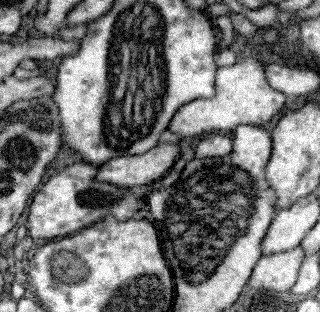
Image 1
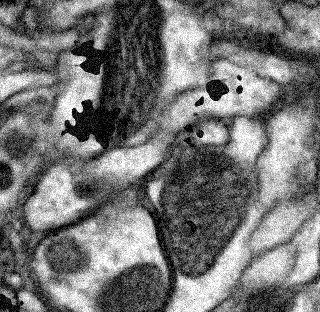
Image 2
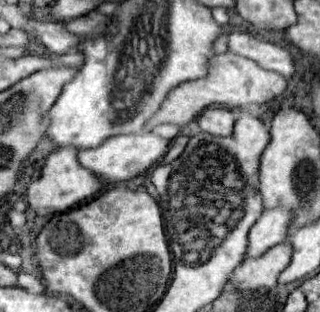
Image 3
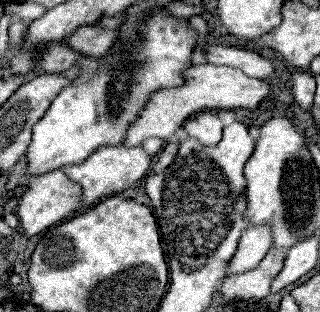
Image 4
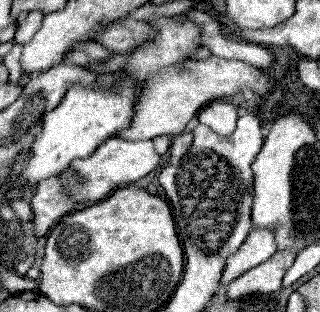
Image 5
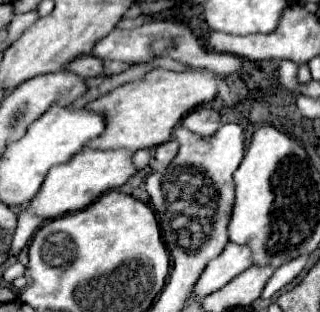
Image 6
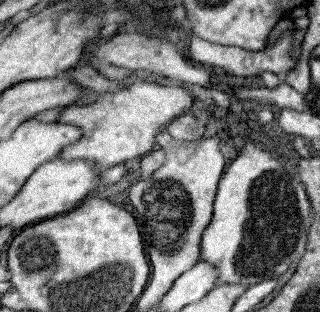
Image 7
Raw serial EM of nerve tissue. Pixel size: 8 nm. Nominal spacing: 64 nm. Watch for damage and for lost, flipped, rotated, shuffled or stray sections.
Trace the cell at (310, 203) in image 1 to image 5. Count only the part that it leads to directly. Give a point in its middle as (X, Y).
(259, 247)

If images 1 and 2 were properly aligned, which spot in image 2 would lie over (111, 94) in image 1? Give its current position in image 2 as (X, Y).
(110, 85)

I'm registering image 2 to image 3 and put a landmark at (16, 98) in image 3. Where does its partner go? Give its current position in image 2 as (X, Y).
(6, 115)

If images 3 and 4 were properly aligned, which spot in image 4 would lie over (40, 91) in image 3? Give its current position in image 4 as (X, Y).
(30, 107)

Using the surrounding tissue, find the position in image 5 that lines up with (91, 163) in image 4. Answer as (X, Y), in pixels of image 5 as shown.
(106, 155)

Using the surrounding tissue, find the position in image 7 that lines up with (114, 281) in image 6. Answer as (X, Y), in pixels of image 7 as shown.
(93, 289)

